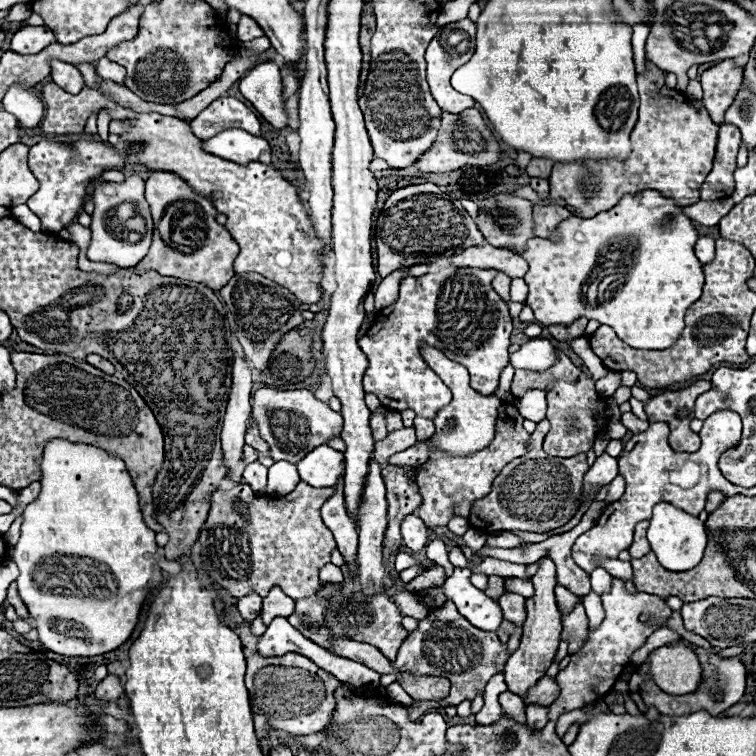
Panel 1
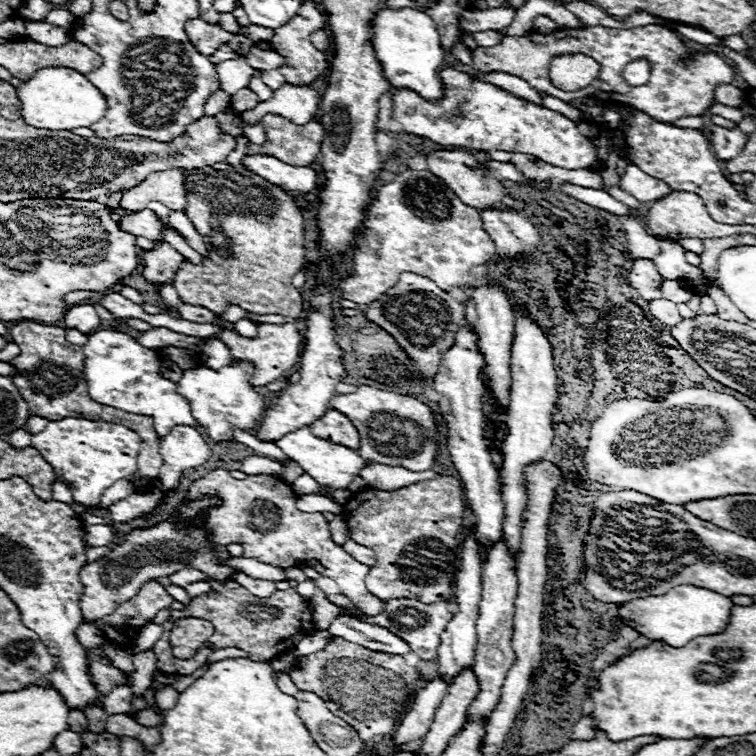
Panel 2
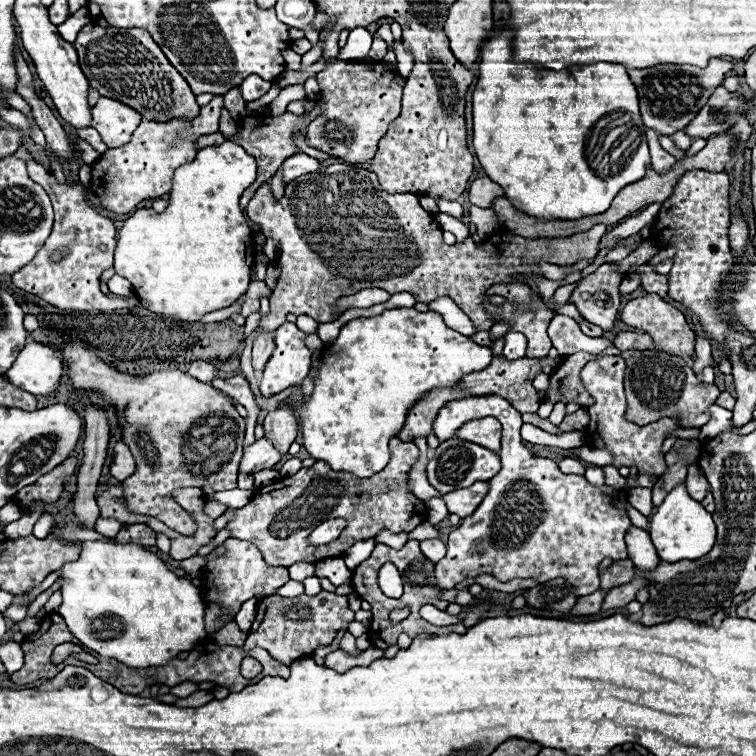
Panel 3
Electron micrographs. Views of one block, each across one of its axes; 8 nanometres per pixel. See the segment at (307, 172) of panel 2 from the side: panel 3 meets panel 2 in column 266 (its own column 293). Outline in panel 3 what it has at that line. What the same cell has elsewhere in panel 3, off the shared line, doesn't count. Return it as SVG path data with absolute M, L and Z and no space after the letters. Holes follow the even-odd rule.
M298 152L298 154L290 156L288 160L284 160L280 170L282 170L282 182L286 186L288 182L296 180L298 176L304 176L308 172L316 172L318 170L318 160L306 156L304 152Z

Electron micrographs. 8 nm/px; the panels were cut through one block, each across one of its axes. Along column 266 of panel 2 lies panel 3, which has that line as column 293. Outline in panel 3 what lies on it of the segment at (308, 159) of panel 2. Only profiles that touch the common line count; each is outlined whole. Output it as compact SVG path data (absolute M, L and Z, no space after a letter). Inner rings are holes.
M316 102L316 104L314 104L314 110L312 110L312 112L306 112L304 116L296 116L296 114L290 114L290 112L282 114L282 116L248 116L248 118L238 126L238 134L236 134L232 140L236 140L236 144L240 144L240 146L242 146L250 156L254 156L256 162L258 162L258 178L256 178L254 184L250 184L250 186L244 190L244 194L242 194L242 198L240 198L242 210L246 208L246 204L250 202L250 198L254 196L254 192L258 190L258 186L262 186L264 182L268 182L268 180L276 174L276 170L280 168L280 164L282 164L288 156L300 152L298 146L294 144L294 134L296 134L296 132L306 134L306 126L308 126L316 116L320 116L320 112L322 112L322 108L320 108L320 104Z

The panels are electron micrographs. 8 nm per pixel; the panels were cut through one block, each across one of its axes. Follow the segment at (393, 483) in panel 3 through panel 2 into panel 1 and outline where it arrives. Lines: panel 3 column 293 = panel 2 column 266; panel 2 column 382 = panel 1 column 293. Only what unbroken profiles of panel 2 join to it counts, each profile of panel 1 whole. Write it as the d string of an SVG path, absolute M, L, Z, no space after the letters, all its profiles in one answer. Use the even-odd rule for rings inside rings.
M272 588L270 594L264 598L264 606L260 614L264 626L268 626L270 620L274 620L276 616L288 616L292 608L294 608L294 600L288 598L280 588Z

